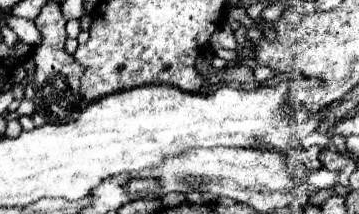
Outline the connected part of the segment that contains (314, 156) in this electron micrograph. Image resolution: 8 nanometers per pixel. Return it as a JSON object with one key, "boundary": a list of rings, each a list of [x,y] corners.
{"boundary":[[[307,149],[307,151],[287,151],[285,153],[289,163],[305,163],[309,169],[319,169],[321,167],[321,161],[319,161],[319,149]]]}

